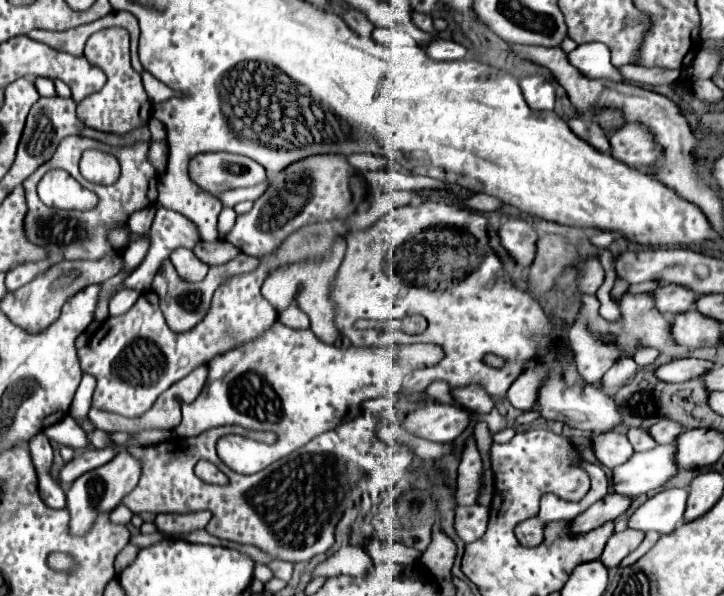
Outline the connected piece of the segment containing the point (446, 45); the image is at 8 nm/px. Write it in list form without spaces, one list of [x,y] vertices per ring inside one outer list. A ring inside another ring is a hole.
[[[434,38],[424,50],[432,60],[462,60],[466,56],[464,46],[452,40],[440,40],[440,38]]]

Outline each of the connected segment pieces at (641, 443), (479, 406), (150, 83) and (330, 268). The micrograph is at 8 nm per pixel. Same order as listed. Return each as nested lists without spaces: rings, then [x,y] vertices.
[[[632,428],[632,430],[628,430],[628,440],[630,440],[634,452],[644,452],[644,450],[656,448],[656,442],[654,442],[652,436],[648,434],[648,430],[642,430],[642,428]]]
[[[480,386],[456,388],[456,390],[452,390],[452,396],[460,404],[464,404],[466,408],[470,408],[474,414],[478,414],[478,416],[480,414],[488,414],[494,408],[494,404],[490,400],[490,394],[484,388],[480,388]]]
[[[142,72],[142,84],[144,84],[144,88],[146,88],[146,94],[148,94],[148,98],[156,104],[156,102],[164,102],[166,98],[172,98],[174,96],[174,92],[172,92],[172,88],[168,88],[166,84],[160,84],[160,80],[156,80],[150,72]]]
[[[336,240],[332,244],[332,256],[328,260],[306,260],[306,262],[296,262],[296,264],[286,264],[284,268],[276,268],[276,272],[270,272],[260,288],[262,296],[280,312],[284,310],[292,300],[298,302],[298,306],[310,316],[310,326],[312,332],[324,342],[324,344],[334,344],[334,340],[340,336],[336,326],[334,326],[334,304],[330,300],[330,286],[332,278],[344,258],[346,252],[346,240]]]

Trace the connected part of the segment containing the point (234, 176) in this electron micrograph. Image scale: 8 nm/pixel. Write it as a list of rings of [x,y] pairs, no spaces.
[[[208,152],[194,156],[190,160],[188,174],[194,184],[214,198],[220,196],[222,186],[226,192],[232,188],[256,186],[266,180],[266,170],[258,162],[228,152]]]

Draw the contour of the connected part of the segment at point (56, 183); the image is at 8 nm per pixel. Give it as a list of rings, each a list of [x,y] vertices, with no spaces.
[[[61,169],[50,170],[38,184],[40,200],[55,209],[92,209],[98,203],[98,197],[92,191],[84,188],[66,171]]]

